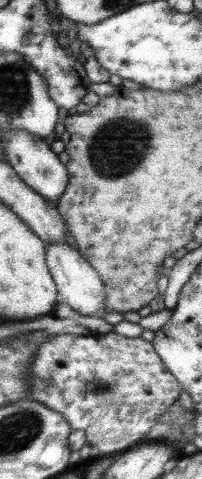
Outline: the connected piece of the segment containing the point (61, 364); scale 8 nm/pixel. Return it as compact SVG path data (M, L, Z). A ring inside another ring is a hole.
M113 331L105 334L95 333L90 336L55 334L47 337L35 349L35 355L29 361L29 369L26 369L26 385L29 388L31 400L39 402L45 407L60 413L63 419L69 424L70 429L82 431L86 439L86 444L89 447L94 447L101 455L105 455L105 453L109 453L109 455L121 453L134 444L137 444L147 431L159 421L159 418L169 409L169 406L177 401L180 391L178 381L163 366L160 358L155 354L151 343L148 343L141 337L133 339L122 337L121 335L117 335L117 333L113 333Z

